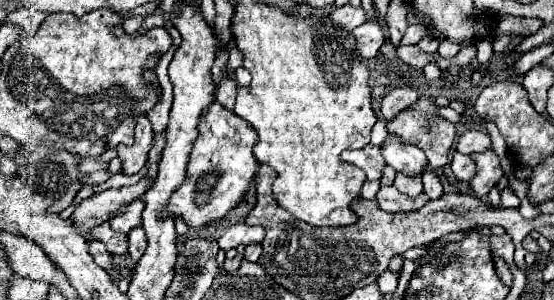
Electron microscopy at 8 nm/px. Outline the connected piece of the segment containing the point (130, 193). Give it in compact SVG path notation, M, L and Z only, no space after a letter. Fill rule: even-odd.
M144 177L130 185L130 187L118 187L118 189L106 189L86 201L82 201L72 219L76 219L78 227L94 227L104 221L110 221L122 207L128 207L134 199L140 197L140 193L148 191L148 181Z

